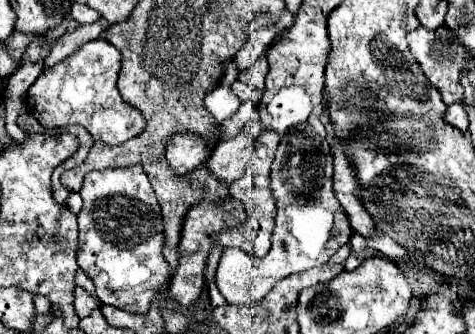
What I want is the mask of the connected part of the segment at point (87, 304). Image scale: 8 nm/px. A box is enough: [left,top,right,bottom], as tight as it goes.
[74,286,100,318]

